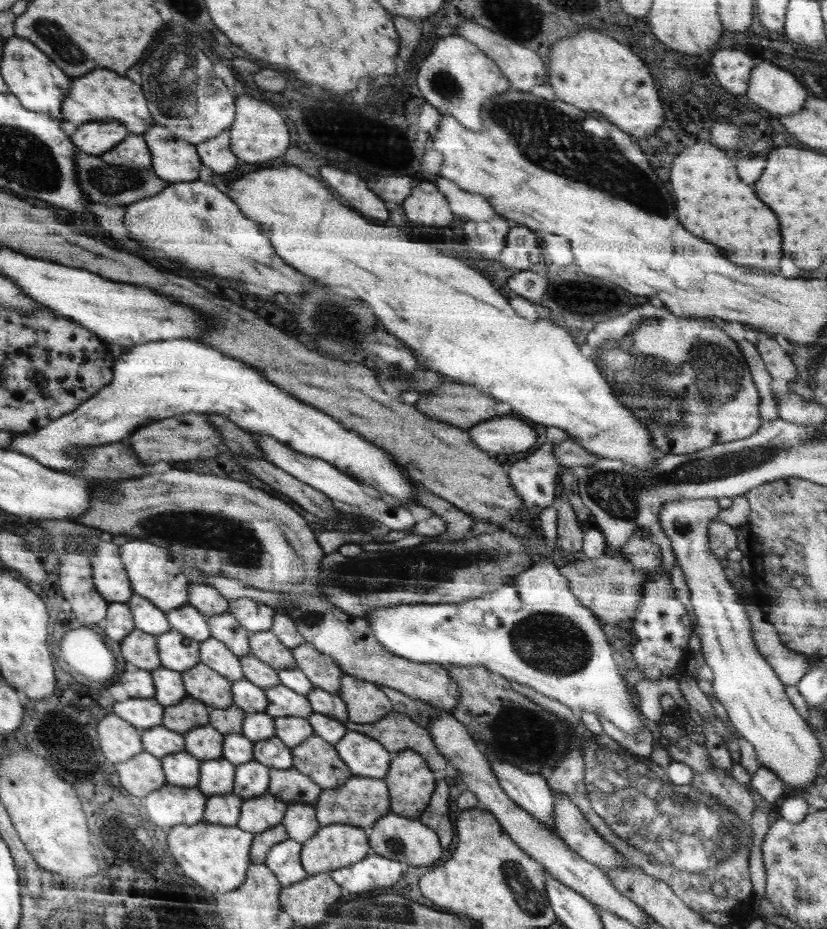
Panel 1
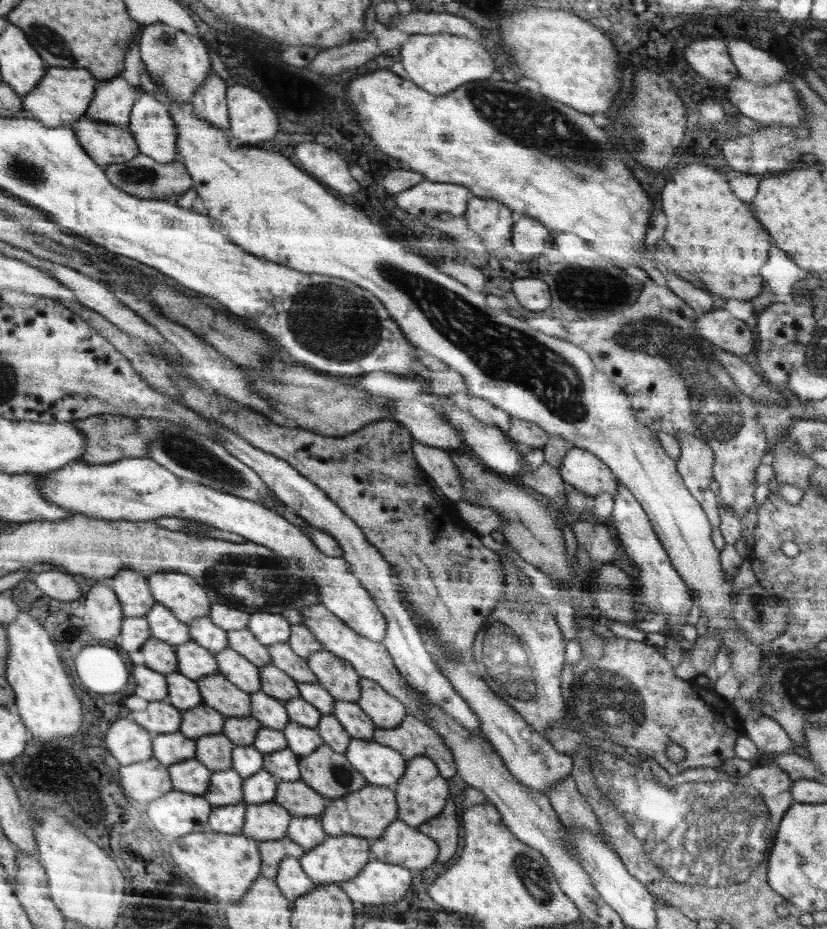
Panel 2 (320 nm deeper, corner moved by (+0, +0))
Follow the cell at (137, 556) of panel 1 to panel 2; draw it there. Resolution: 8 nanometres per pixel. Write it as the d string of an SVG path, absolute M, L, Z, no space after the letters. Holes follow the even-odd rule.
M174 572L155 573L148 577L148 584L156 602L169 607L182 623L189 626L196 618L208 617L208 612L210 612L208 592L200 588L195 578Z

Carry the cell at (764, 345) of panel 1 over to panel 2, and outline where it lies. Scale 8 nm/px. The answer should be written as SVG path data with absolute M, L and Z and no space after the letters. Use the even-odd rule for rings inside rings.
M713 309L698 317L695 330L715 348L732 354L749 354L755 349L755 334L746 321L732 316L727 310Z

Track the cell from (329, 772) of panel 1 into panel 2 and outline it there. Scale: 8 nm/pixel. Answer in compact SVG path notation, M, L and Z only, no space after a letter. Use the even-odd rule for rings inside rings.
M322 744L312 754L299 759L300 780L308 783L318 794L337 799L348 796L363 786L367 780L357 771L345 753L334 751Z

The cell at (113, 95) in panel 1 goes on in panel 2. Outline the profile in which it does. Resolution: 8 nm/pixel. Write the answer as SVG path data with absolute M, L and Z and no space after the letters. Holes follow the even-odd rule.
M50 68L46 74L46 82L41 82L37 89L22 98L24 111L34 114L34 118L41 120L46 127L73 126L89 110L96 96L94 90L99 88L92 74L84 68L80 70L66 70L66 68Z

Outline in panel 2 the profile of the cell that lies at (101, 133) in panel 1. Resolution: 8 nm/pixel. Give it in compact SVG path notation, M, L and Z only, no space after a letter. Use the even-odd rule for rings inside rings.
M120 75L99 84L96 96L89 106L86 118L126 129L132 118L133 106L138 100L138 90Z

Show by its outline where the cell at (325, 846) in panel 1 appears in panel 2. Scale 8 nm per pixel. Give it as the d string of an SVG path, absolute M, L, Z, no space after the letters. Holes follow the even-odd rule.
M358 835L327 836L321 845L302 855L301 866L316 885L340 885L357 877L368 861L372 860L370 848L371 841Z

